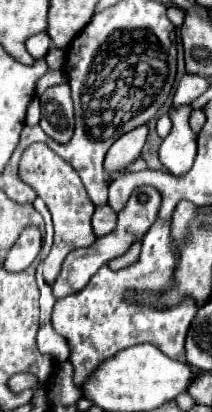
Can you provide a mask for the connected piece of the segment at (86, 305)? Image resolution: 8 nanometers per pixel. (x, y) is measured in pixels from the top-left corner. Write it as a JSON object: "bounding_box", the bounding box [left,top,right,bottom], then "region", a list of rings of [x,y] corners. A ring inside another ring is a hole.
{"bounding_box":[52,219,196,387],"region":[[[158,219],[142,241],[142,251],[138,261],[132,267],[124,267],[120,271],[112,271],[108,265],[96,271],[90,283],[64,299],[58,299],[52,311],[52,327],[58,335],[62,335],[70,345],[70,363],[74,367],[74,385],[80,387],[84,377],[104,361],[104,357],[112,357],[124,347],[132,347],[136,343],[152,343],[170,359],[180,357],[184,351],[184,337],[192,317],[196,315],[196,305],[190,297],[186,297],[180,305],[168,311],[156,311],[144,305],[124,301],[124,291],[164,291],[172,285],[172,271],[176,265],[176,253],[172,251],[170,237],[170,221]]]}

